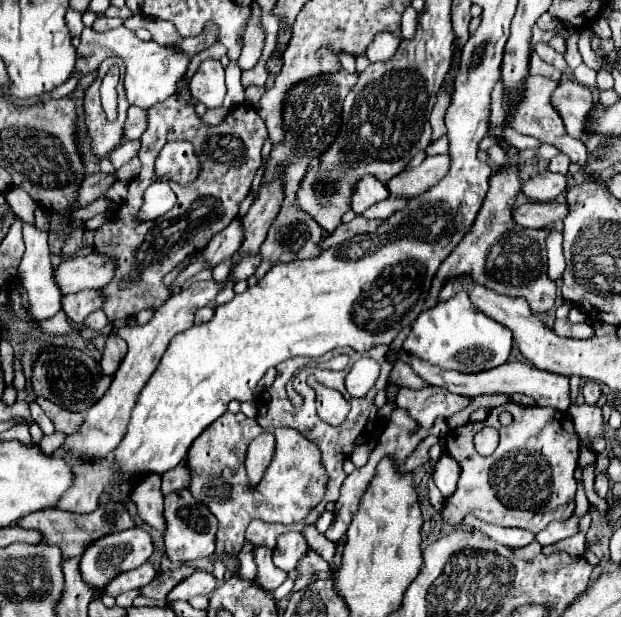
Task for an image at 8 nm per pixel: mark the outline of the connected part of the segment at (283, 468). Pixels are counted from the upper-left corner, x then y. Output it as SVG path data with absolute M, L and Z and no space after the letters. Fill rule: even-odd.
M225 413L221 419L217 419L217 423L209 425L209 431L205 431L205 435L193 443L187 455L187 465L193 477L189 491L195 499L203 501L219 519L217 541L229 555L237 555L241 551L245 529L253 519L283 525L303 521L327 491L329 475L321 461L321 451L303 433L292 428L274 429L276 448L273 461L257 483L259 487L251 487L247 483L245 455L249 443L261 431L263 429L257 419L249 419L243 413Z

